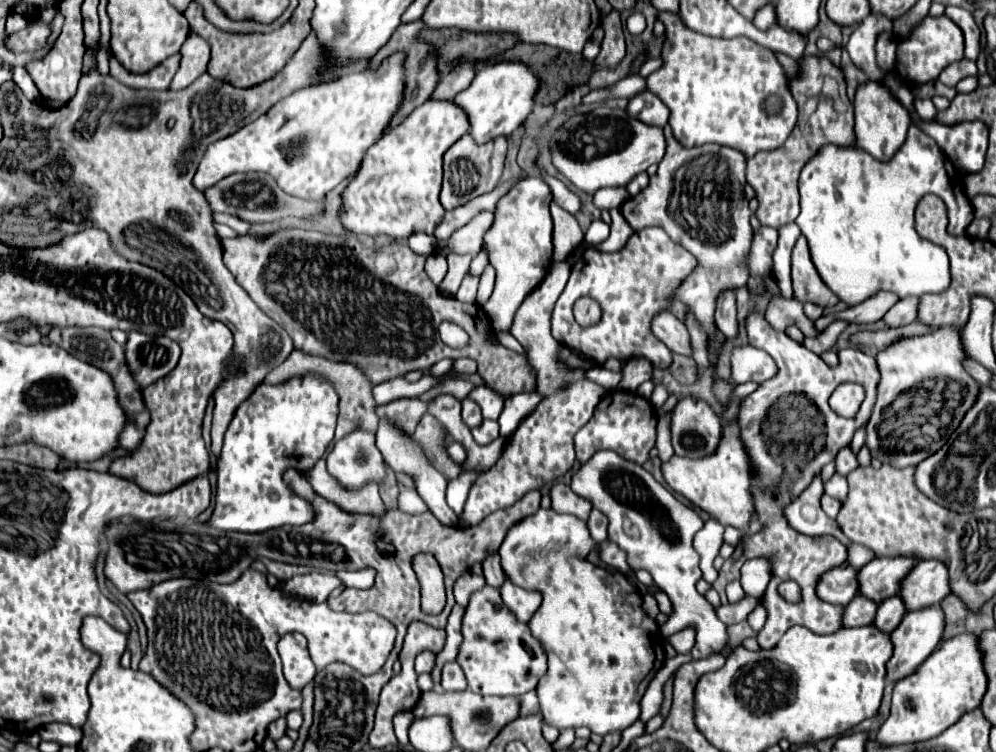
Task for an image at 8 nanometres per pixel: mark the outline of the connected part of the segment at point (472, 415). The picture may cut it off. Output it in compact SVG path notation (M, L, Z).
M468 398L462 400L462 420L468 428L474 428L482 422L482 414L480 414L480 406Z

